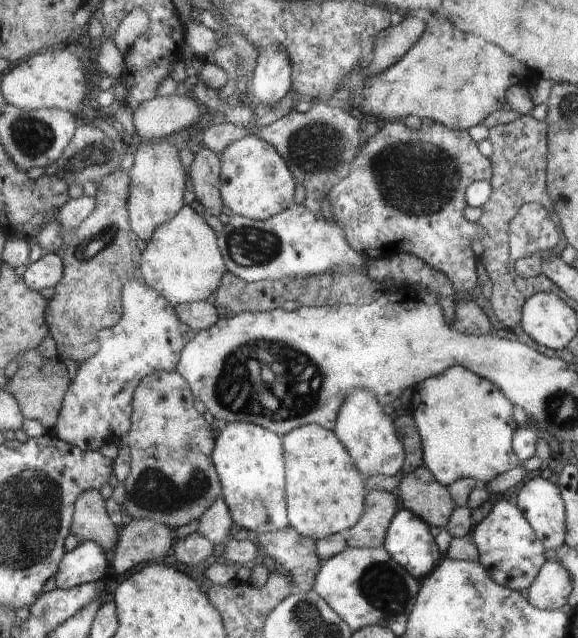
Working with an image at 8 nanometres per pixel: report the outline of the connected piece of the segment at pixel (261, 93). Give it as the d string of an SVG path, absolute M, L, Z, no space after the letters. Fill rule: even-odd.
M273 44L267 48L257 50L257 64L250 75L251 84L247 92L243 93L243 100L254 100L258 104L277 104L281 98L289 95L291 88L291 60L285 48Z

